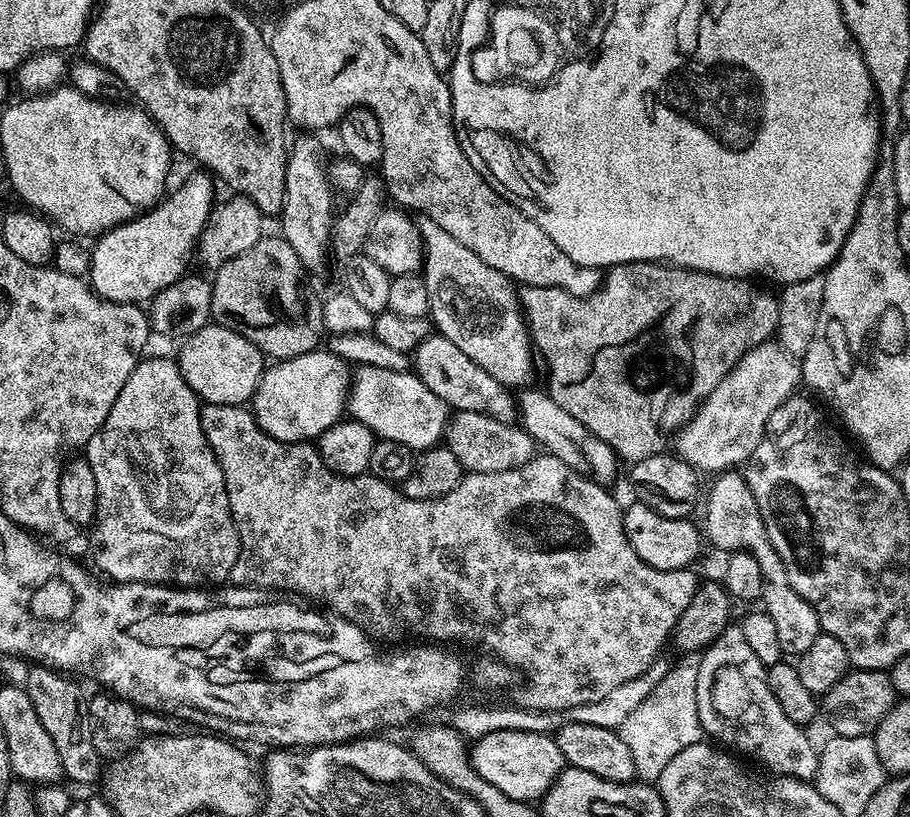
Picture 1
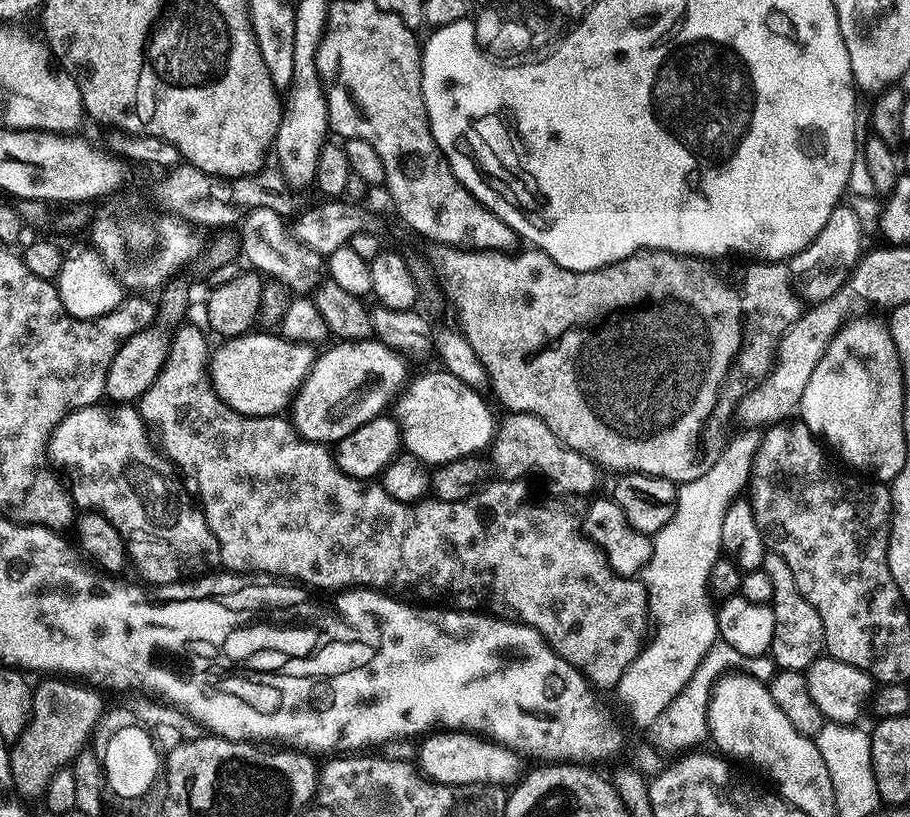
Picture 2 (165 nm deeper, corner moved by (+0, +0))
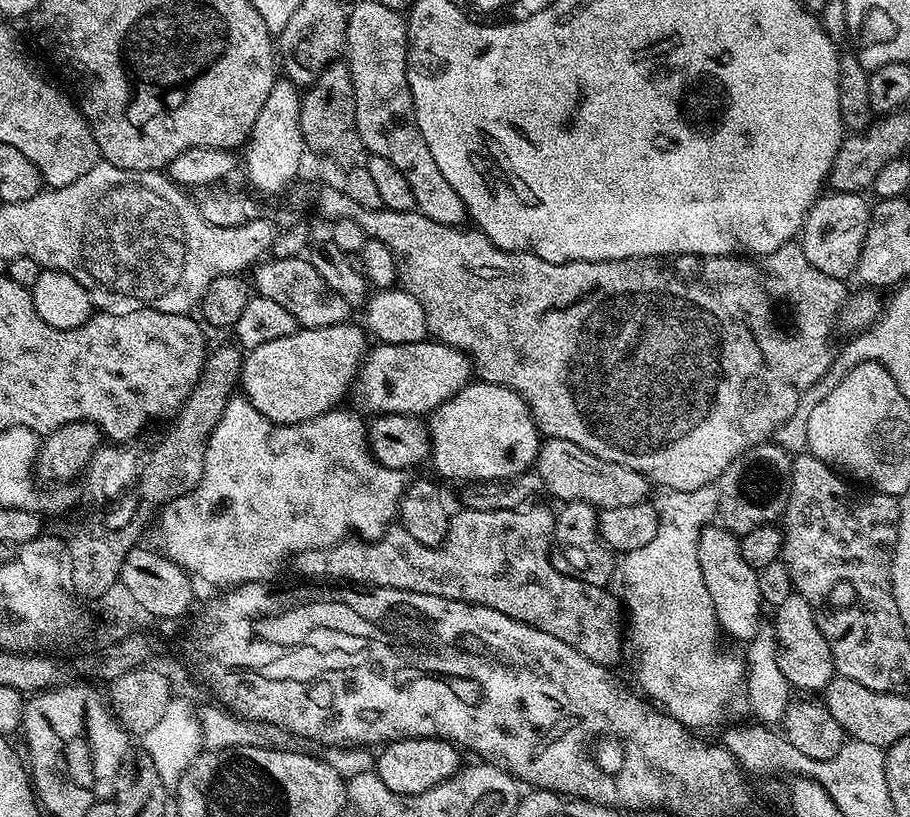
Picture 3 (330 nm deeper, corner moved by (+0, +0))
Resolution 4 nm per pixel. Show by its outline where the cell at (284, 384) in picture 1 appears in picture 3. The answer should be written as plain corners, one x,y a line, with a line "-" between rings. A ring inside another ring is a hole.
432,338
413,344
380,342
365,355
364,363
352,382
350,400
357,404
355,407
361,413
431,414
455,392
465,388
473,376
472,357
461,348
452,348

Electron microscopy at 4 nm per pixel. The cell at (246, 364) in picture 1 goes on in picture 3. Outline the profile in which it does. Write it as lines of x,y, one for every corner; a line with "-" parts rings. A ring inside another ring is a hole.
352,323
335,324
329,328
301,327
286,338
274,338
274,342
262,342
262,346
251,349
243,357
243,368
240,372
239,383
242,385
243,395
274,424
297,424
333,411
339,405
336,403
343,396
345,399
349,395
356,373
360,371
370,348
365,329

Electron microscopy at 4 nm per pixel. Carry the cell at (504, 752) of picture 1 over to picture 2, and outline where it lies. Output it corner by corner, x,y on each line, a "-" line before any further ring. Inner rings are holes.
440,730
423,737
424,745
420,748
420,770
438,784
498,784
512,786
522,775
522,756
518,752
497,744
475,732
457,732

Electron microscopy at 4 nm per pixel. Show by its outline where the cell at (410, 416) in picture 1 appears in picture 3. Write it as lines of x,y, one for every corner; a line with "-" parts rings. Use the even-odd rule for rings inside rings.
469,382
465,388
455,392
445,404
436,407
436,411
430,416
430,435
432,438
430,464
433,464
441,472
439,475
448,482
453,482
452,480
487,482
522,474
535,465
536,454
542,443
541,429
531,408
519,392
483,382

